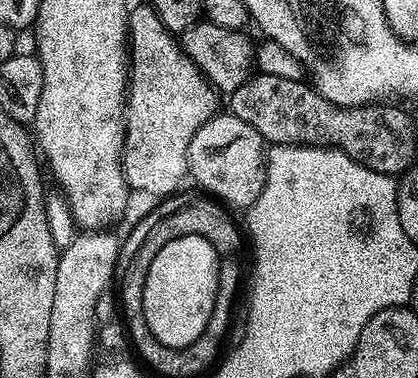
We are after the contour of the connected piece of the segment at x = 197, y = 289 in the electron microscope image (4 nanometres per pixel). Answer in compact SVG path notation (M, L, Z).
M201 235L171 239L171 243L151 259L143 291L139 294L139 312L154 341L166 350L186 349L203 335L215 307L219 269L220 260L215 247Z

